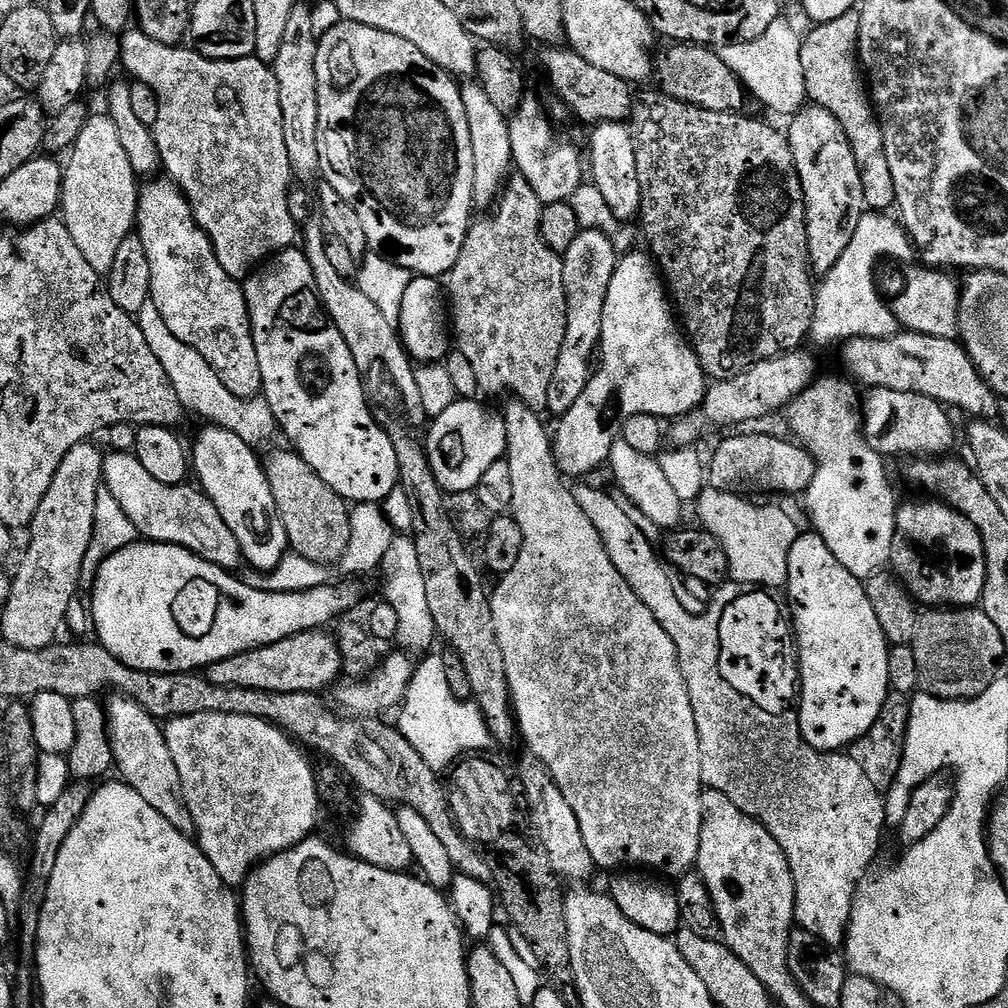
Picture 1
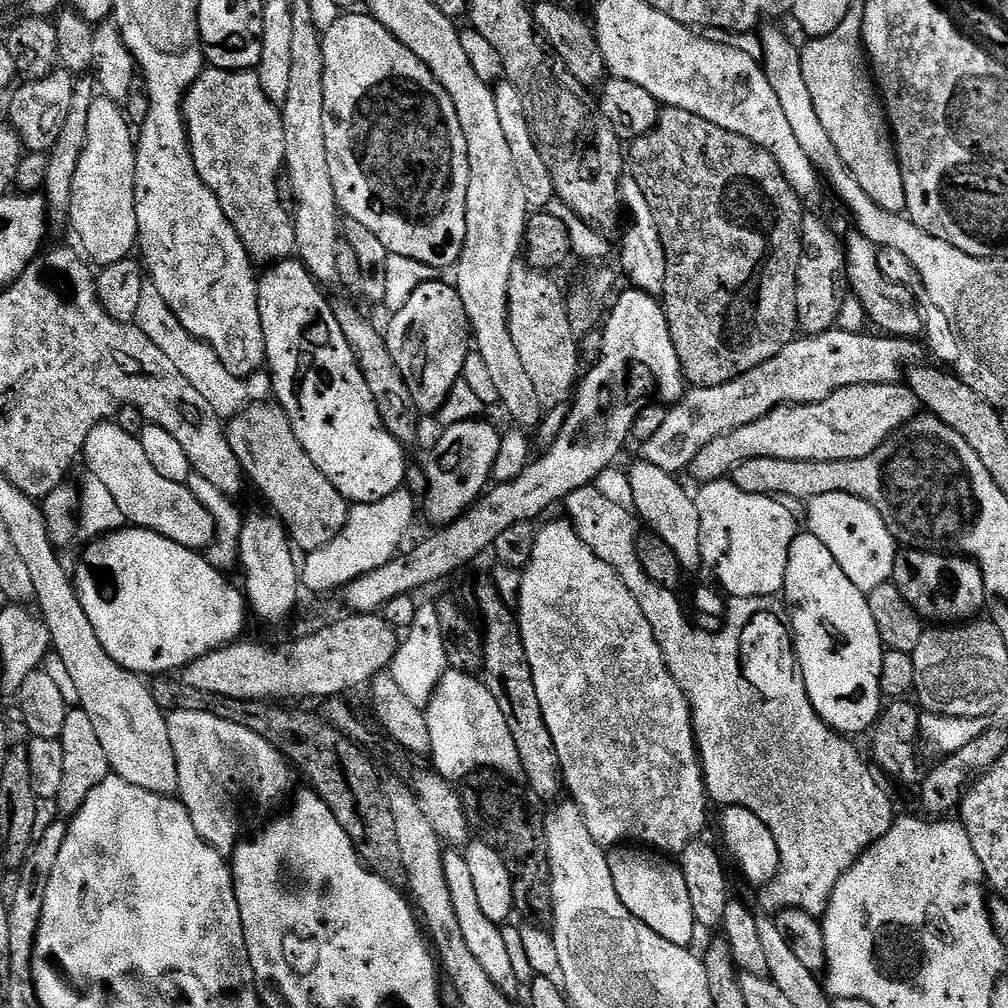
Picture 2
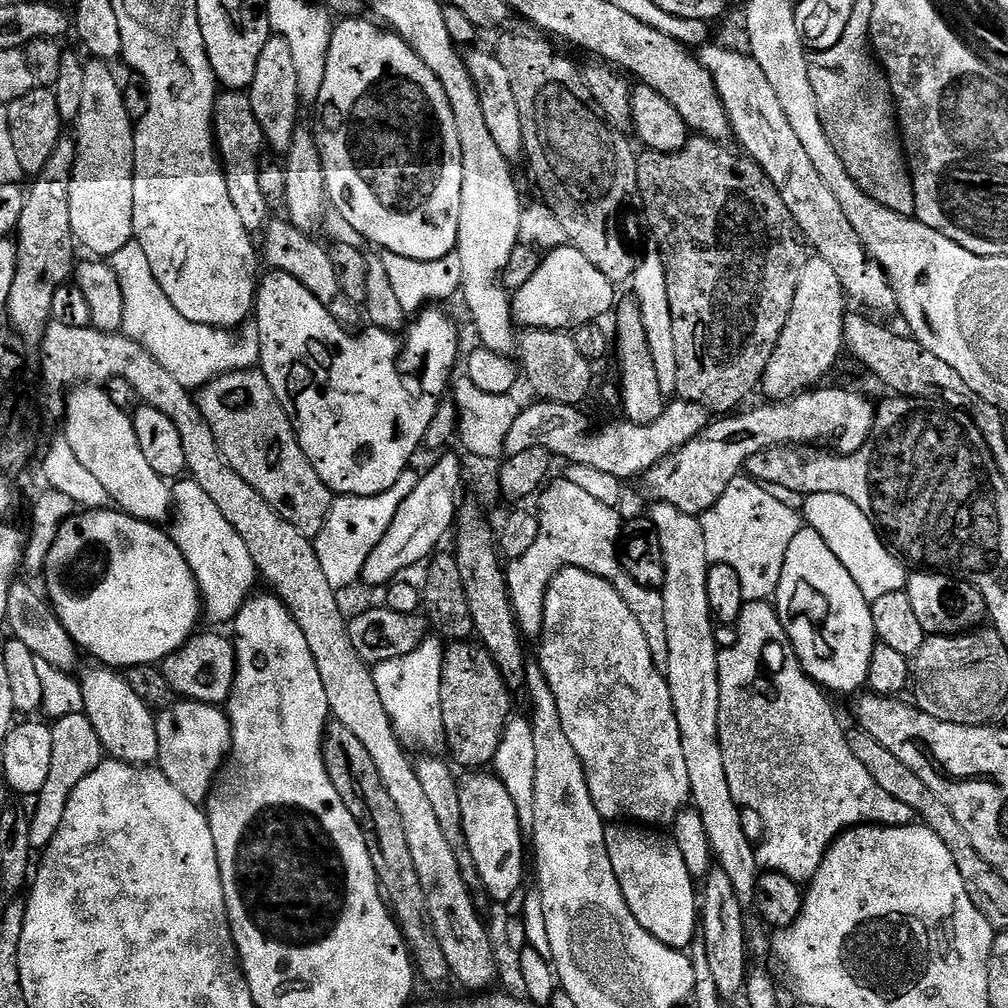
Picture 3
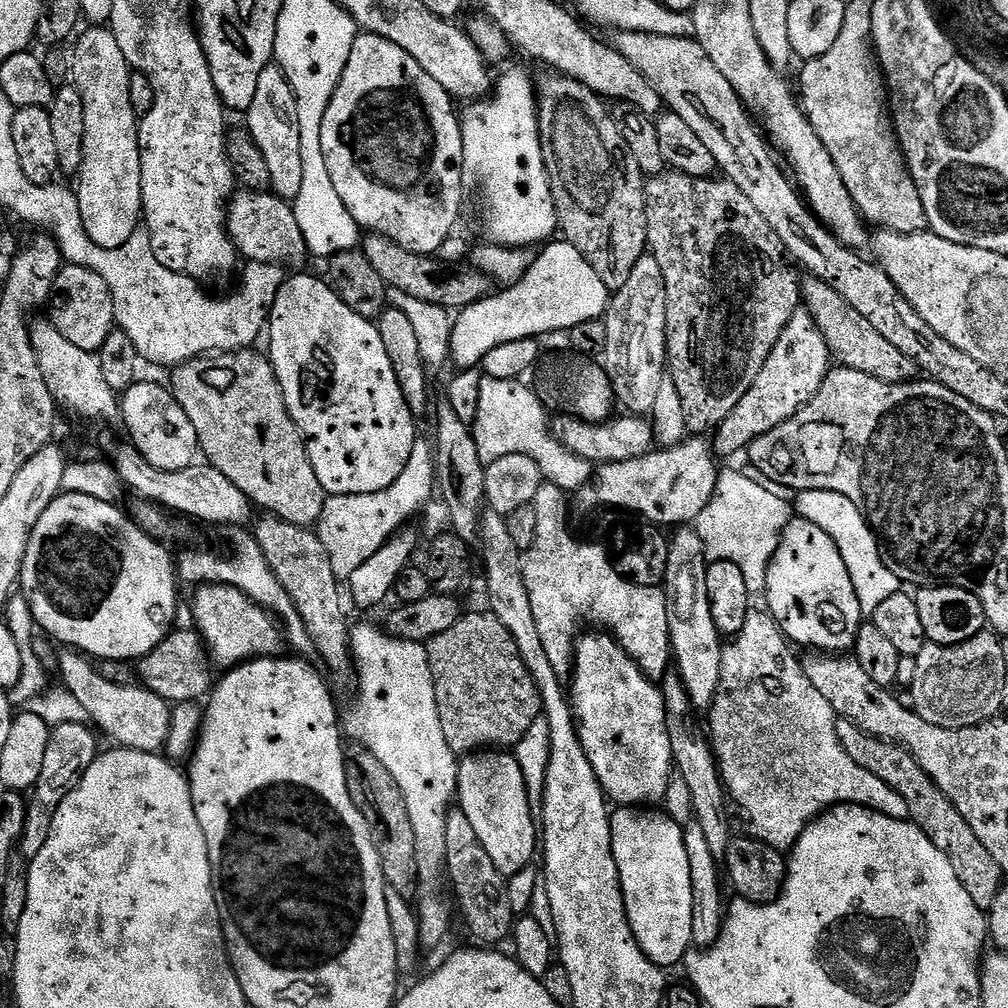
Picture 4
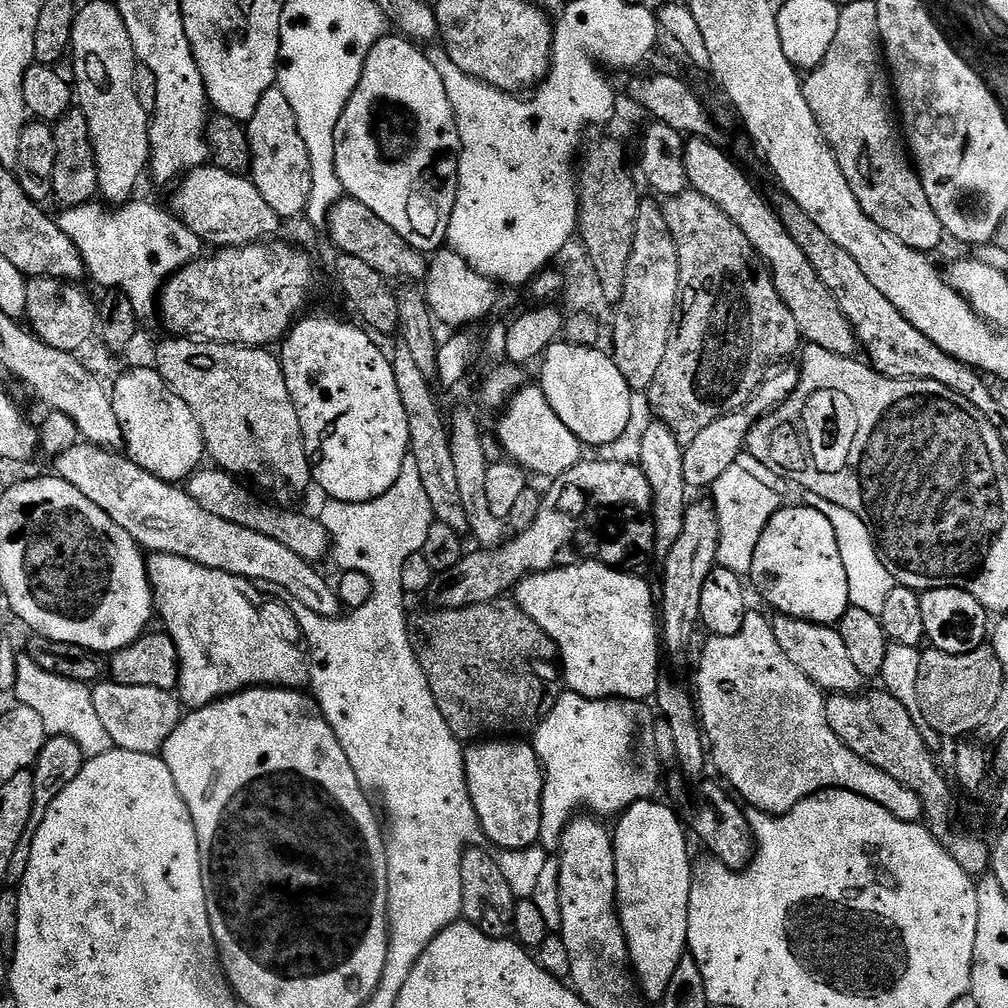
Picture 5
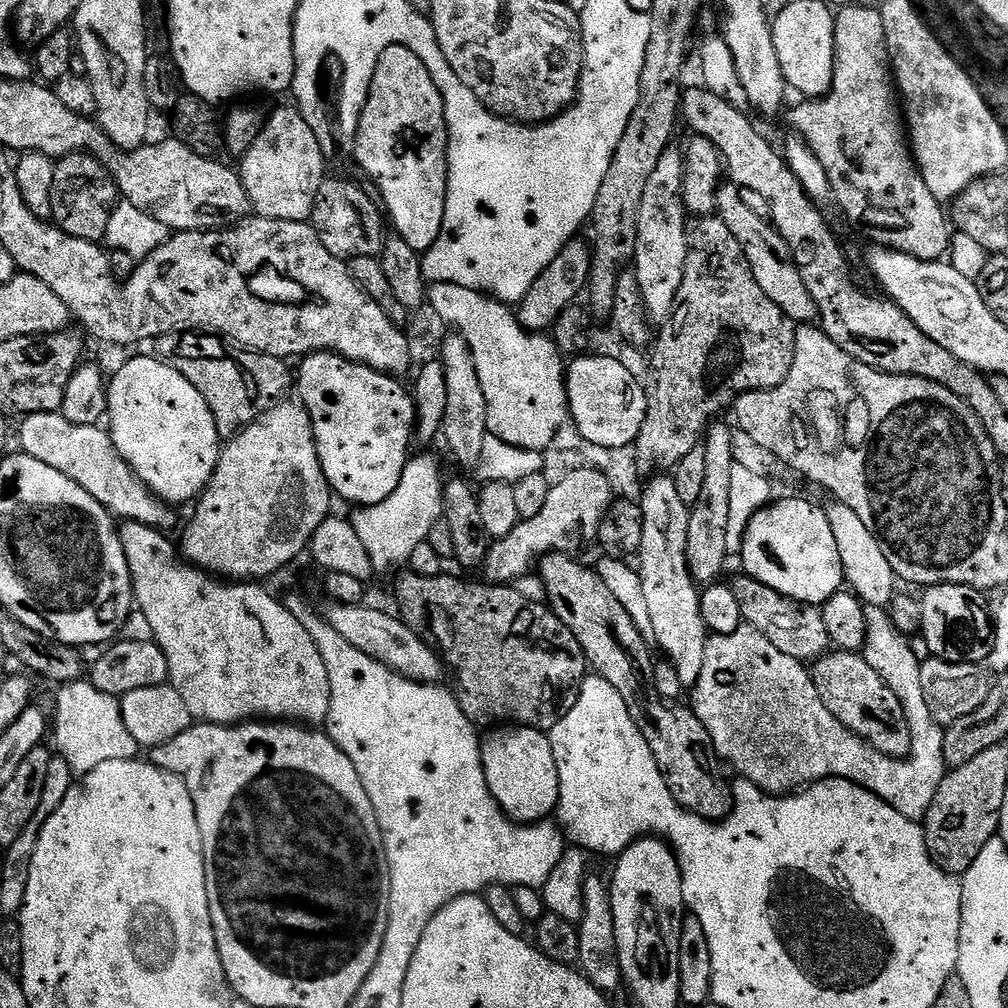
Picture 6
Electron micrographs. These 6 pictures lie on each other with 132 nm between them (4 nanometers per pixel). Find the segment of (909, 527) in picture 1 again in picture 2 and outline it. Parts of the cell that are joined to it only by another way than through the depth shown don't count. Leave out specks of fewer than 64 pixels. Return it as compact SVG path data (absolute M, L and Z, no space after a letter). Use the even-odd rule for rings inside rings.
M905 547L897 551L891 583L904 595L906 602L910 602L912 609L928 622L952 626L979 617L986 608L982 570L967 556Z

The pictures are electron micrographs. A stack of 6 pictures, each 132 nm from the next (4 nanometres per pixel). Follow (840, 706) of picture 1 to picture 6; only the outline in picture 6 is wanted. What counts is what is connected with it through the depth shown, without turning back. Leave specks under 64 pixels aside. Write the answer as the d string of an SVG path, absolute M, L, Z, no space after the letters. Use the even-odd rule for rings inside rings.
M778 500L750 518L738 559L744 563L747 575L770 586L770 590L802 604L822 606L846 584L827 511L815 508L808 500Z

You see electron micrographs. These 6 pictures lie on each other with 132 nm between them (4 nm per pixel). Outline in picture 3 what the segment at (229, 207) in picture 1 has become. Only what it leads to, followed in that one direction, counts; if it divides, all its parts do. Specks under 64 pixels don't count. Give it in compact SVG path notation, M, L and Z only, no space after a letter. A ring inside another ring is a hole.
M224 90L217 95L214 139L220 166L224 169L226 190L230 190L230 202L234 202L234 210L238 210L242 218L242 226L253 234L263 233L270 219L270 209L262 195L262 186L258 186L258 174L262 154L266 152L266 141L262 126L254 114L251 95L240 90Z

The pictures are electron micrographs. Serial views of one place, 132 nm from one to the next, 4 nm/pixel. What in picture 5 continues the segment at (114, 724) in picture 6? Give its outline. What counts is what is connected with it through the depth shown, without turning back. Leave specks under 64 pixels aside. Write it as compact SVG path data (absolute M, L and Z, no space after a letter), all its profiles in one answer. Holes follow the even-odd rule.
M27 654L21 655L17 662L17 682L14 689L19 703L32 707L43 719L49 736L65 736L84 751L85 757L91 758L98 754L112 751L114 745L110 734L106 734L106 726L102 726L102 718L98 718L98 710L94 706L92 688L70 678L60 677L38 666Z

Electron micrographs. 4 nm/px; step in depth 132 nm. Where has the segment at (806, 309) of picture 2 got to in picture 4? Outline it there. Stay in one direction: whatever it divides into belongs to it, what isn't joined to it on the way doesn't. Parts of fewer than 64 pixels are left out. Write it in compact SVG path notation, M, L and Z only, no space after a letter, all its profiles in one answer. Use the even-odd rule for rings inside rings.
M806 310L796 311L790 322L786 322L778 342L774 342L770 358L766 358L762 370L758 370L754 386L742 394L742 402L738 402L738 406L734 406L734 410L730 410L728 417L715 429L715 455L723 458L735 452L743 453L757 436L782 426L782 422L798 414L798 410L806 406L814 394L818 394L833 364L822 330L818 330L814 318Z

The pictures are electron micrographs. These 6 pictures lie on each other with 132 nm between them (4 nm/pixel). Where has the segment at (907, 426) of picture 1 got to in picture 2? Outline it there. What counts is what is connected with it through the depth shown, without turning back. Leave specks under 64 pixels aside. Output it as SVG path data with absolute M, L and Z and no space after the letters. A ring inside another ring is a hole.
M907 383L859 384L846 386L830 393L822 402L813 404L779 404L764 416L744 426L738 426L721 436L715 436L690 465L690 473L696 482L723 480L742 462L750 458L782 458L783 460L861 460L878 450L906 422L910 422L921 411L922 405Z

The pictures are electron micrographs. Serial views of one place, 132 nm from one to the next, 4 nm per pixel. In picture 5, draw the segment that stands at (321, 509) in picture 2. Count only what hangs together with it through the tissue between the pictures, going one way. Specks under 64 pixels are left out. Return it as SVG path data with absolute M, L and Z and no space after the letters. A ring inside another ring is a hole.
M195 338L168 339L172 340L166 340L157 346L154 367L160 373L160 377L171 386L172 392L178 394L178 398L182 398L182 402L186 402L186 406L190 406L190 410L194 410L194 418L198 418L200 429L204 435L204 450L207 459L215 467L225 472L231 472L237 478L253 476L260 484L285 484L286 487L293 488L296 492L302 491L307 484L311 485L313 483L312 463L308 461L308 455L304 449L304 435L302 426L298 422L298 410L294 410L292 395L286 386L286 378L279 359L273 353L271 356L271 351L268 348L241 348L239 344L214 344Z

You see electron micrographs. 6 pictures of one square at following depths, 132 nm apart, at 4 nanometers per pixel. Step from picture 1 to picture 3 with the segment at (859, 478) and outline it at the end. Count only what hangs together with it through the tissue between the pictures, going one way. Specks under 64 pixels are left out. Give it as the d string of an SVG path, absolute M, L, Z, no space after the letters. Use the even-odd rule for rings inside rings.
M820 491L807 497L803 503L802 516L807 527L818 530L818 534L822 534L826 546L830 546L830 550L838 554L838 562L842 562L842 566L850 570L850 578L858 582L858 590L862 590L862 594L870 602L882 598L882 594L894 594L907 589L909 569L885 544L883 536L870 517L862 514L862 510L858 510L858 506L850 502L850 498Z

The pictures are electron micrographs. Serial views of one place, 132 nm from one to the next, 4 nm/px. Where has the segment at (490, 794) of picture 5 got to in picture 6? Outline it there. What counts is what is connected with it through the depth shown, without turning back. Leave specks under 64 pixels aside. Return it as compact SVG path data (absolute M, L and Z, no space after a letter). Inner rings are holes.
M520 725L493 729L481 741L480 757L488 789L507 818L516 823L534 824L555 813L560 783L553 746L545 731Z

